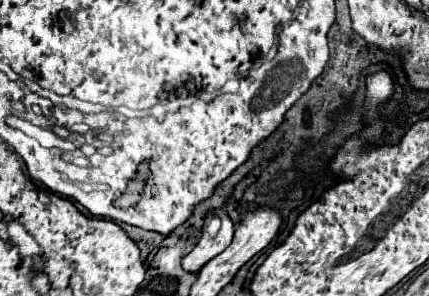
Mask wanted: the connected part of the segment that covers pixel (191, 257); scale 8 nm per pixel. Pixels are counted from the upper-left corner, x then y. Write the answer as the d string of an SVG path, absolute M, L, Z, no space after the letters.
M223 208L209 210L203 224L203 234L197 246L183 258L183 268L187 272L197 272L209 262L215 254L223 252L235 234L235 224Z

